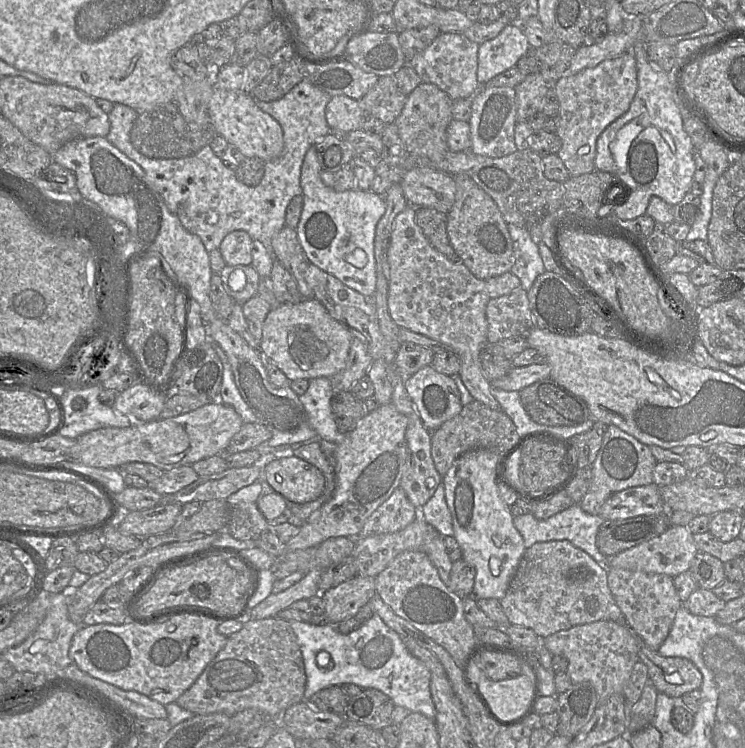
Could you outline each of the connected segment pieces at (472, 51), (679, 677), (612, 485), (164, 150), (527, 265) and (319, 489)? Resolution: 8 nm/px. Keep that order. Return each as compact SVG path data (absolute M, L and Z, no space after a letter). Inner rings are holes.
M442 32L429 46L408 60L407 64L415 69L422 82L435 84L452 100L467 98L474 91L481 91L481 84L477 80L479 45L461 32Z
M630 629L630 632L638 641L640 660L647 665L649 679L659 693L681 698L688 692L700 690L703 676L690 660L664 657L651 649L633 630Z
M608 425L602 445L592 468L591 486L580 502L581 508L588 514L599 514L602 505L615 493L627 488L645 486L653 483L653 470L657 463L650 447L641 443L632 435L615 425Z
M176 101L145 112L138 112L131 129L132 145L141 154L154 159L178 159L192 156L209 145L217 136L210 120L206 124L187 121L180 113Z
M507 224L513 242L515 264L511 272L520 279L521 287L527 292L536 278L546 270L536 244L527 229Z
M286 457L269 463L263 469L263 479L287 501L306 504L319 498L325 488L322 473L298 457Z

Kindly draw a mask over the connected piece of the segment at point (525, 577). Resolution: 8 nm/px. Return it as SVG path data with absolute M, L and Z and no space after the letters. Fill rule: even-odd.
M568 540L537 542L526 548L500 602L511 624L530 628L540 638L600 620L625 623L608 586L608 569Z

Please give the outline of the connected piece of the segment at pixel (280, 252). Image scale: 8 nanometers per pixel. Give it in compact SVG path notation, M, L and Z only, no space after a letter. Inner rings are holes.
M284 226L273 236L271 244L273 248L274 259L279 260L282 265L293 275L302 298L314 298L311 288L305 281L305 271L307 269L308 262L310 261L307 259L305 252L300 245L296 229Z

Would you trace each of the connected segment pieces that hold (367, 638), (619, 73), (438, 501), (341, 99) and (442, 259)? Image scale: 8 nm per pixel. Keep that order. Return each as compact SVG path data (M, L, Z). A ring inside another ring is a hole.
M375 614L358 629L342 634L333 624L314 625L301 621L289 621L301 649L306 687L304 700L308 700L317 691L345 683L357 684L362 688L375 688L410 712L418 712L434 720L436 710L431 698L431 673L427 666L414 657L406 648L404 639L388 627L378 614ZM321 651L328 652L331 666L320 667L317 658Z
M633 53L608 59L593 68L562 76L553 84L559 100L560 123L556 134L561 140L557 155L570 177L588 174L595 169L596 142L600 134L625 114L638 89L637 67Z
M443 477L442 483L437 487L434 495L419 509L419 517L432 525L442 536L454 535L452 517L446 502Z
M345 95L332 96L326 106L326 120L331 133L347 134L362 129L364 110L358 100Z
M408 204L396 216L392 227L388 247L389 314L400 328L449 346L461 361L459 376L474 400L500 411L481 363L481 352L487 345L486 307L490 300L486 280L475 277L463 263L451 262L430 244L416 223L416 208Z

